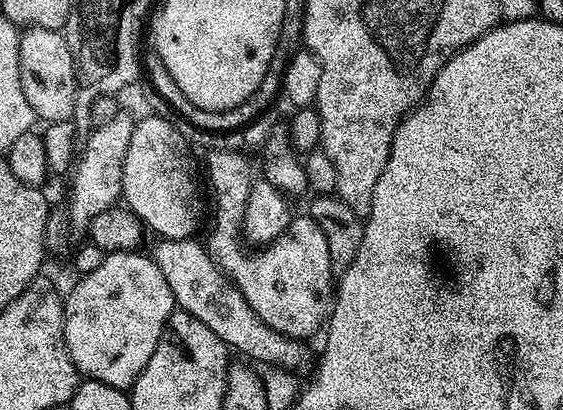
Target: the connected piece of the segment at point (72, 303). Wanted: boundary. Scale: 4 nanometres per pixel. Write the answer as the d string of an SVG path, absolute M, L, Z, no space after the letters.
M111 252L106 255L103 263L99 268L82 275L78 279L80 282L71 290L71 295L66 295L65 305L63 307L63 339L67 342L67 351L71 353L71 359L75 365L75 369L80 375L86 376L90 381L100 382L101 384L109 384L113 388L127 392L134 386L137 376L141 376L141 372L145 368L145 364L149 364L149 356L153 356L153 352L157 348L157 344L163 335L163 328L167 321L170 320L173 311L176 309L175 297L169 288L169 284L165 280L165 276L161 276L161 272L157 268L157 264L152 262L150 257L143 252Z

